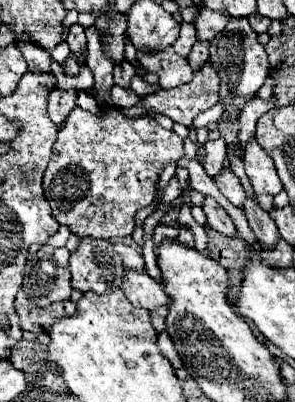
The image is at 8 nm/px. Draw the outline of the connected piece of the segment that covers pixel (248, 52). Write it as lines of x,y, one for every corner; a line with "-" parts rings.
230,18
226,28
210,44
210,62
214,64
214,70
218,72
220,82
222,82
220,102
224,106
224,112
232,116
232,118
220,118
216,124
218,124
218,132
226,148
230,146
236,148
238,158
244,158
244,148
238,146
238,132
240,132
238,116
244,104
256,96
256,92
260,90
260,86
264,84
268,76
268,56
266,56
264,46
256,40
256,36
258,34
250,28
246,18

